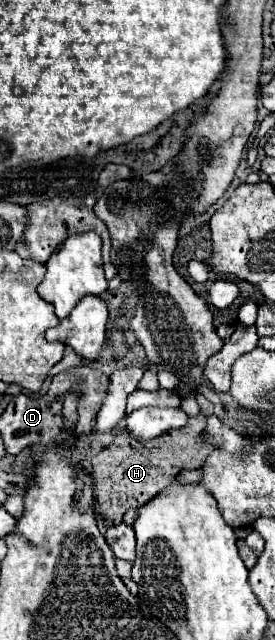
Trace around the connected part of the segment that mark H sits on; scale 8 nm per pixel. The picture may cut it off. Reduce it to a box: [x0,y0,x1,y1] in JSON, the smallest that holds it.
[92,415,214,525]

